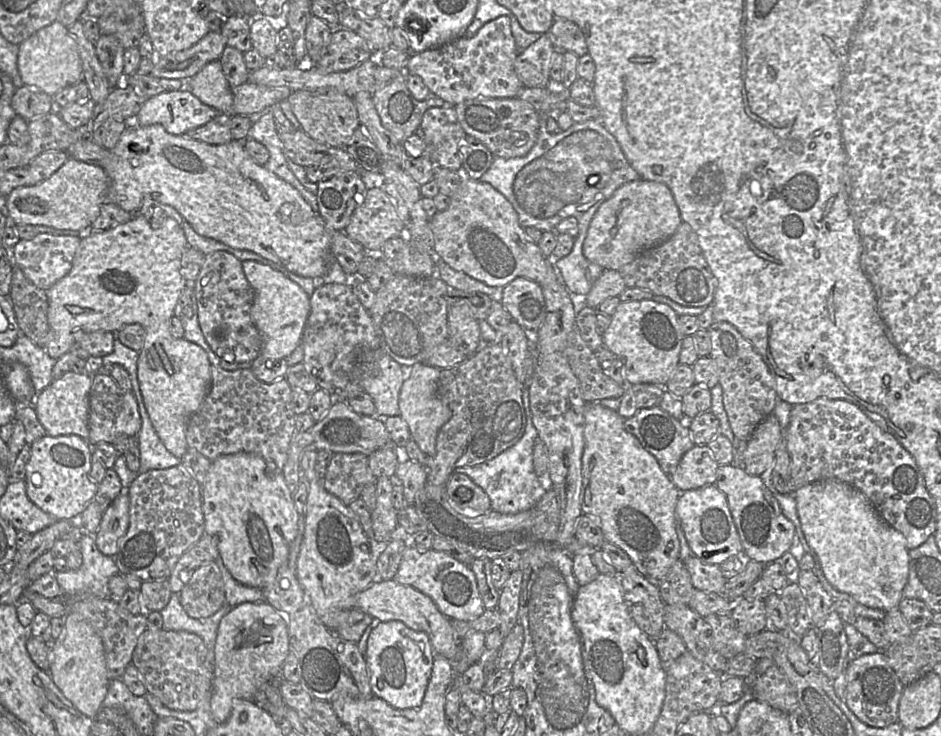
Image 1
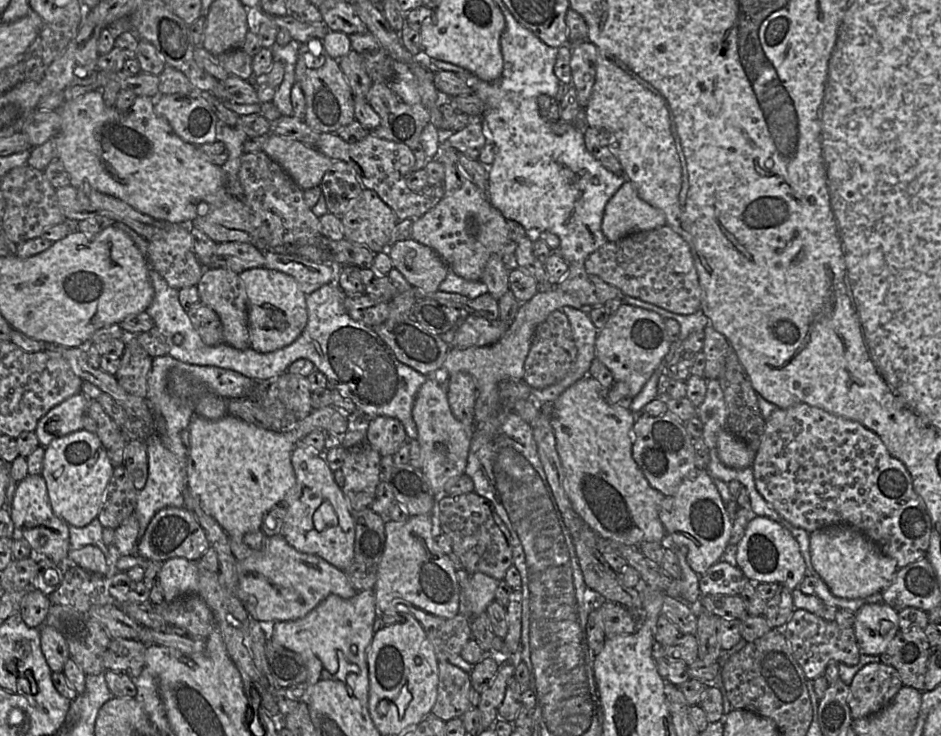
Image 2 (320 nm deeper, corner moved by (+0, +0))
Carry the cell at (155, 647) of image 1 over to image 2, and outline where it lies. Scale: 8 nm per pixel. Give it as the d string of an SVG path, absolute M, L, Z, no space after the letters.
M113 638L103 656L106 670L139 676L145 667L146 645L137 639Z

